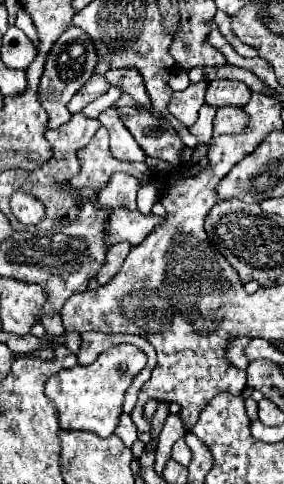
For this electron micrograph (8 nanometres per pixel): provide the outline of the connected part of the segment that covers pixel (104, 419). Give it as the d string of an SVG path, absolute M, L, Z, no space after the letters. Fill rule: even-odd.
M113 345L101 353L91 365L75 365L49 377L45 383L47 399L57 407L57 419L61 429L93 431L99 437L109 437L123 413L123 399L133 379L147 365L147 355L135 345Z

